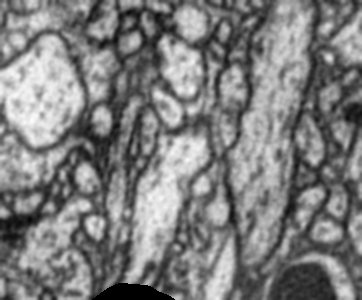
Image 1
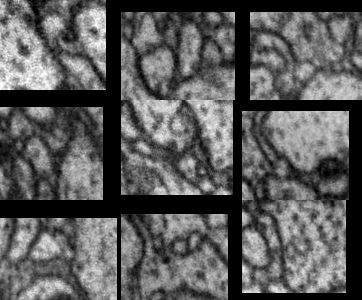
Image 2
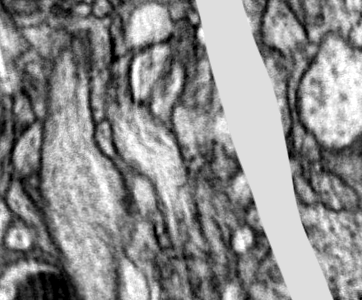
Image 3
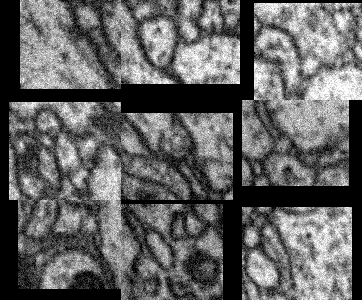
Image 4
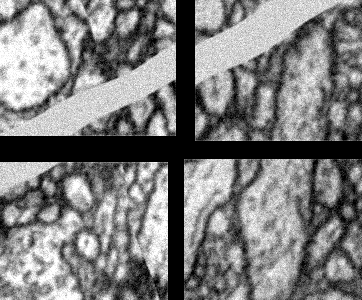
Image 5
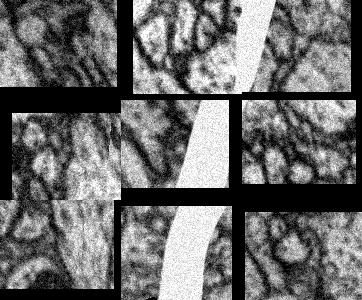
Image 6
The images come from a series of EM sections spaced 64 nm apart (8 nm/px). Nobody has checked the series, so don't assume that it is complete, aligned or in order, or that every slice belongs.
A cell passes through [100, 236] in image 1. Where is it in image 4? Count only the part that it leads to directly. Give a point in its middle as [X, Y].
[263, 271]

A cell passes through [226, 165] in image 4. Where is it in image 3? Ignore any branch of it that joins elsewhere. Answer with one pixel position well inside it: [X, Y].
[196, 128]

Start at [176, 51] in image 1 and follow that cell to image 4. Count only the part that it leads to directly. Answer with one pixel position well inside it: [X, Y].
[158, 35]

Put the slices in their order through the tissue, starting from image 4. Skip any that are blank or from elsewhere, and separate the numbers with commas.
4, 2, 6, 3, 5, 1

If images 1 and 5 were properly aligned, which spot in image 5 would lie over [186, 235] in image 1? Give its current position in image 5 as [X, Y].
[202, 270]

